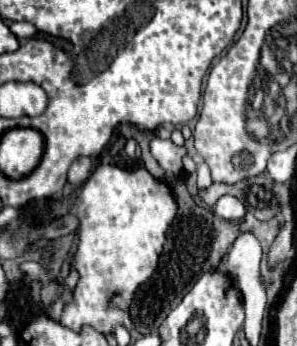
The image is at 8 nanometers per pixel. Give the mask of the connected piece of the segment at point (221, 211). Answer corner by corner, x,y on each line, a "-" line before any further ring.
221,197
215,203
215,215
227,221
241,221
245,215
245,205
241,205
235,197

